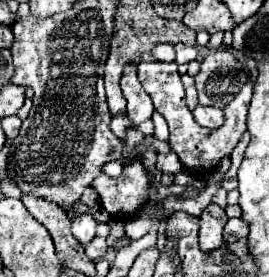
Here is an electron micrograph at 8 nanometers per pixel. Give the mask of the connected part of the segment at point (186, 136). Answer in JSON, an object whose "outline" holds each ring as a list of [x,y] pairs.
{"outline":[[[143,53],[141,55],[141,63],[137,65],[139,69],[139,77],[141,77],[141,83],[145,87],[145,91],[151,95],[153,99],[153,105],[155,109],[165,117],[167,125],[169,125],[169,145],[171,149],[179,155],[181,159],[181,165],[189,171],[197,171],[199,175],[205,175],[205,173],[211,173],[217,163],[225,157],[225,155],[231,155],[231,151],[235,149],[235,145],[239,143],[241,135],[245,133],[247,125],[245,125],[245,119],[247,119],[247,109],[249,109],[249,103],[251,103],[251,93],[253,93],[253,85],[247,83],[239,95],[235,95],[235,99],[229,103],[229,107],[225,107],[225,125],[219,127],[217,131],[209,131],[205,127],[201,127],[191,111],[187,109],[185,105],[185,93],[183,93],[183,85],[181,85],[181,75],[179,73],[163,73],[161,67],[177,67],[177,63],[163,63],[163,61],[157,61],[153,57],[153,53]]]}

